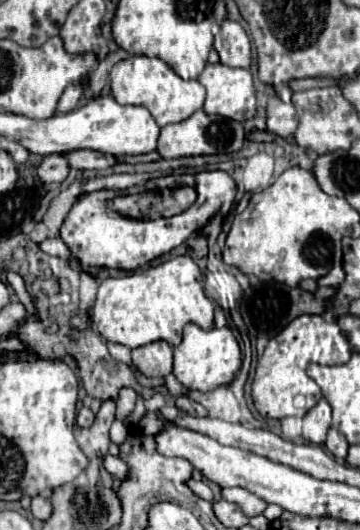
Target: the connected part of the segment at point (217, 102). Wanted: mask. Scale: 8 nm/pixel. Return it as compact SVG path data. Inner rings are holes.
M207 63L197 81L207 89L203 109L209 115L215 113L235 121L247 121L255 117L255 87L249 69Z

